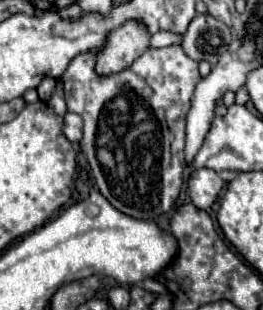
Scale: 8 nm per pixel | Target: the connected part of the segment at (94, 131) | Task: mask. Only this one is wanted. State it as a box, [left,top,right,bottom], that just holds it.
[63,45,201,219]

